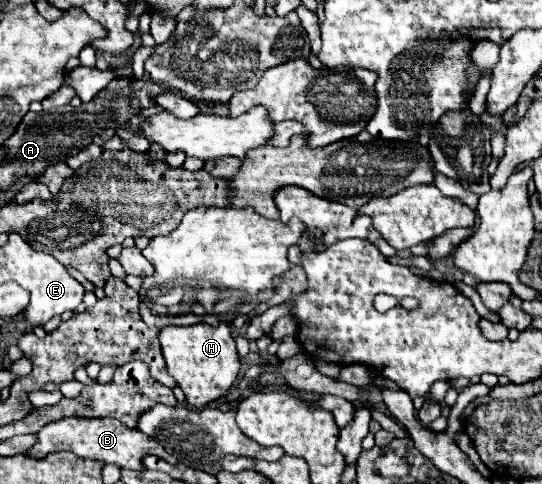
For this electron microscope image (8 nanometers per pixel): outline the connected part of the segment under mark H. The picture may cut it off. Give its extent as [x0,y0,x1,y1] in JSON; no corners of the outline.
[158,323,240,407]

